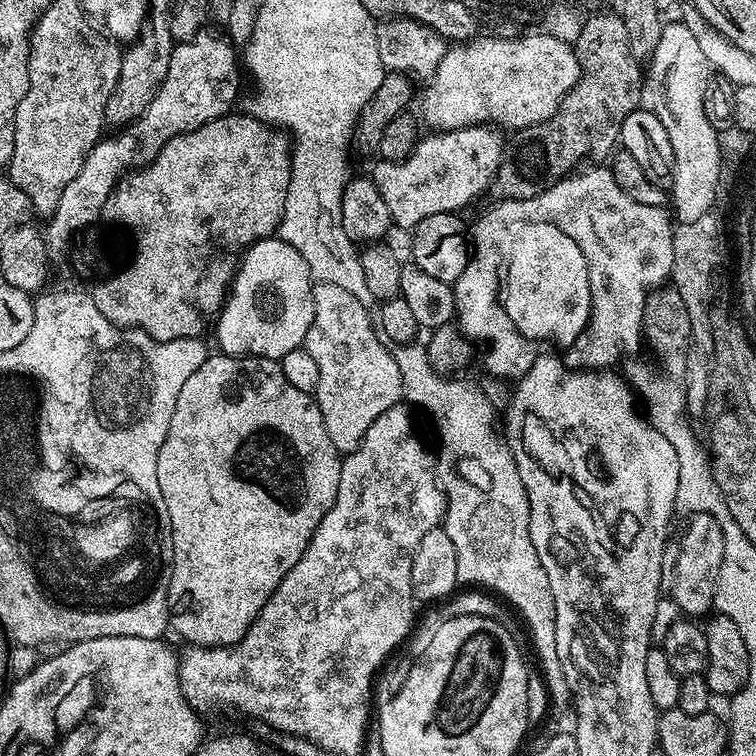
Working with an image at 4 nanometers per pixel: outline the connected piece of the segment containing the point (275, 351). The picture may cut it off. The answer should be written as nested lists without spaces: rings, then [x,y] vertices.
[[[269,238],[257,240],[244,249],[240,257],[240,267],[232,277],[230,291],[224,301],[220,315],[214,321],[216,344],[225,356],[261,356],[279,362],[290,350],[301,347],[314,320],[314,281],[302,254],[294,250],[284,240]]]

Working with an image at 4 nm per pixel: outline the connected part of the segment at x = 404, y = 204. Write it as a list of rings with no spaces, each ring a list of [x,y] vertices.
[[[471,124],[465,128],[451,128],[449,132],[433,131],[432,136],[421,135],[417,139],[414,150],[404,160],[375,161],[370,172],[370,178],[374,186],[378,186],[378,194],[382,194],[382,202],[392,215],[393,225],[398,229],[411,230],[416,227],[422,218],[430,218],[430,214],[442,214],[443,212],[459,213],[460,208],[467,206],[471,200],[479,198],[483,192],[487,193],[492,187],[492,180],[504,157],[506,147],[505,137],[500,137],[501,129],[487,124]]]

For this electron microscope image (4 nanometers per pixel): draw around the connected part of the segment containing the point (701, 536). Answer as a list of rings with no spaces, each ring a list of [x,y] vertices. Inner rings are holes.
[[[698,512],[691,517],[692,520],[684,528],[684,533],[680,536],[680,549],[676,552],[676,565],[671,565],[670,580],[672,576],[672,596],[671,603],[680,607],[681,613],[688,618],[707,617],[714,608],[714,594],[718,586],[718,575],[721,573],[723,551],[725,543],[723,541],[721,524],[718,518],[714,518],[708,512]]]

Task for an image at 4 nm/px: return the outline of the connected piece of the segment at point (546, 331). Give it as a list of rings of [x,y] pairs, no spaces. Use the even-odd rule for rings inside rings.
[[[584,166],[579,170],[550,186],[544,193],[532,198],[521,200],[503,200],[493,203],[489,212],[480,216],[480,221],[470,228],[470,252],[466,270],[457,278],[454,285],[456,304],[454,320],[459,331],[469,341],[485,340],[488,343],[488,353],[484,356],[484,364],[492,376],[512,376],[519,378],[526,371],[524,348],[520,344],[512,344],[512,324],[520,336],[528,340],[553,340],[562,353],[562,359],[572,370],[608,370],[620,360],[623,352],[636,352],[642,346],[642,327],[644,304],[653,290],[659,289],[671,277],[671,268],[674,266],[674,220],[664,208],[658,206],[642,206],[642,202],[634,202],[618,182],[614,182],[614,174],[608,166]]]

